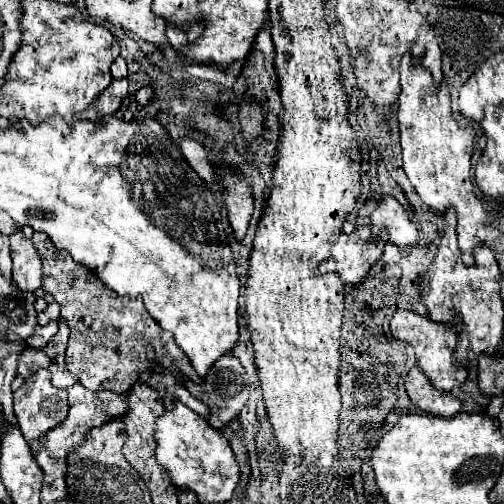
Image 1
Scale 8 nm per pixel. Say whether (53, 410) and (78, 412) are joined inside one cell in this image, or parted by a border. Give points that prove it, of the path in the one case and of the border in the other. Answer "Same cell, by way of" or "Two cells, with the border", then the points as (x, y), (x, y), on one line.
Two cells, with the border (28, 442), (45, 436), (45, 433), (48, 433), (57, 425), (60, 425), (61, 421), (65, 420), (69, 410), (67, 390)

